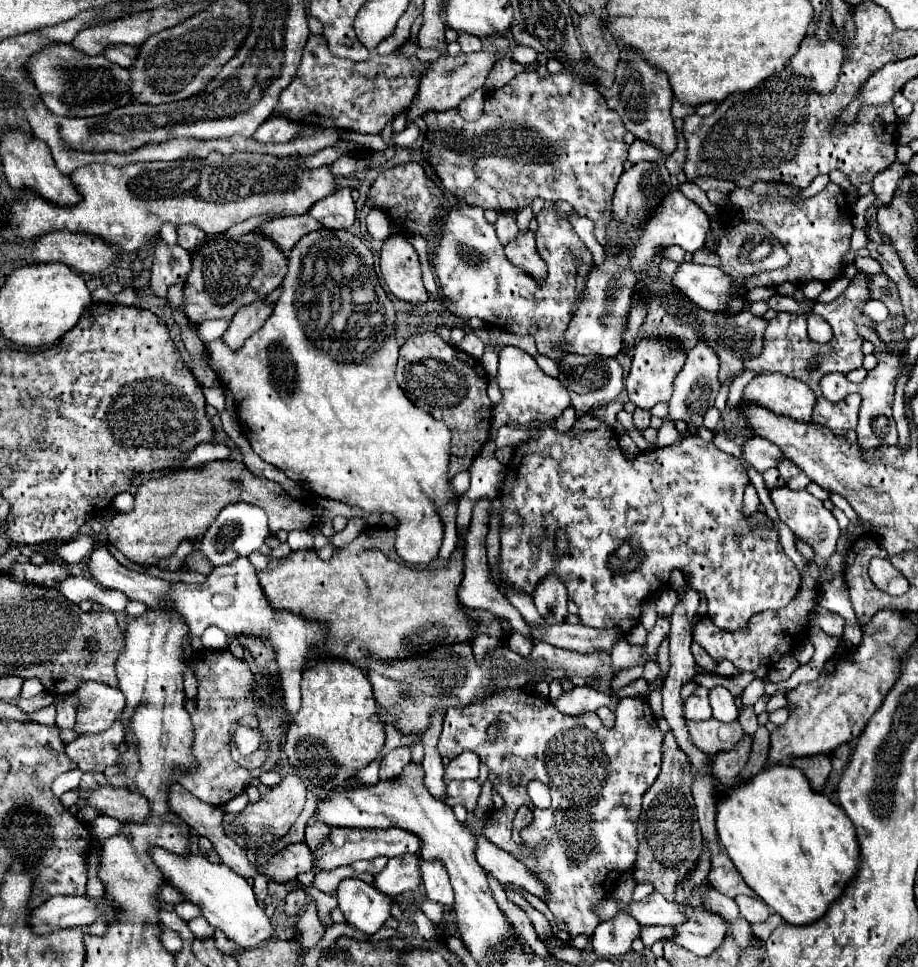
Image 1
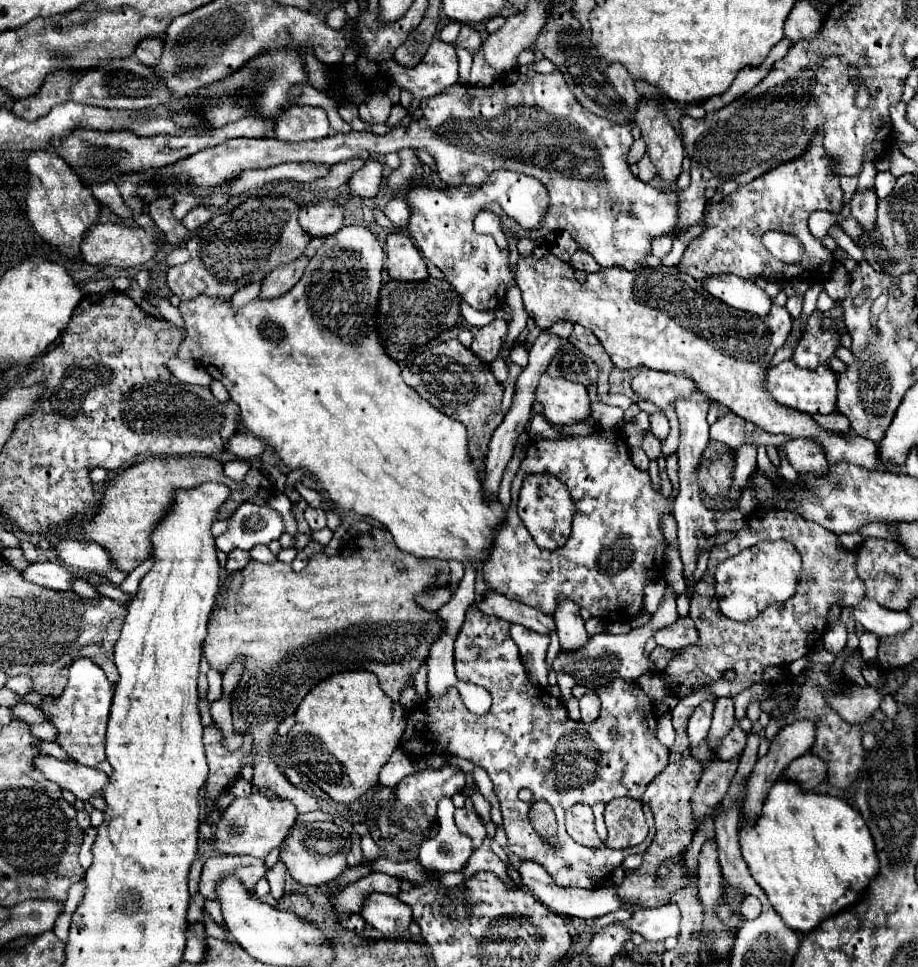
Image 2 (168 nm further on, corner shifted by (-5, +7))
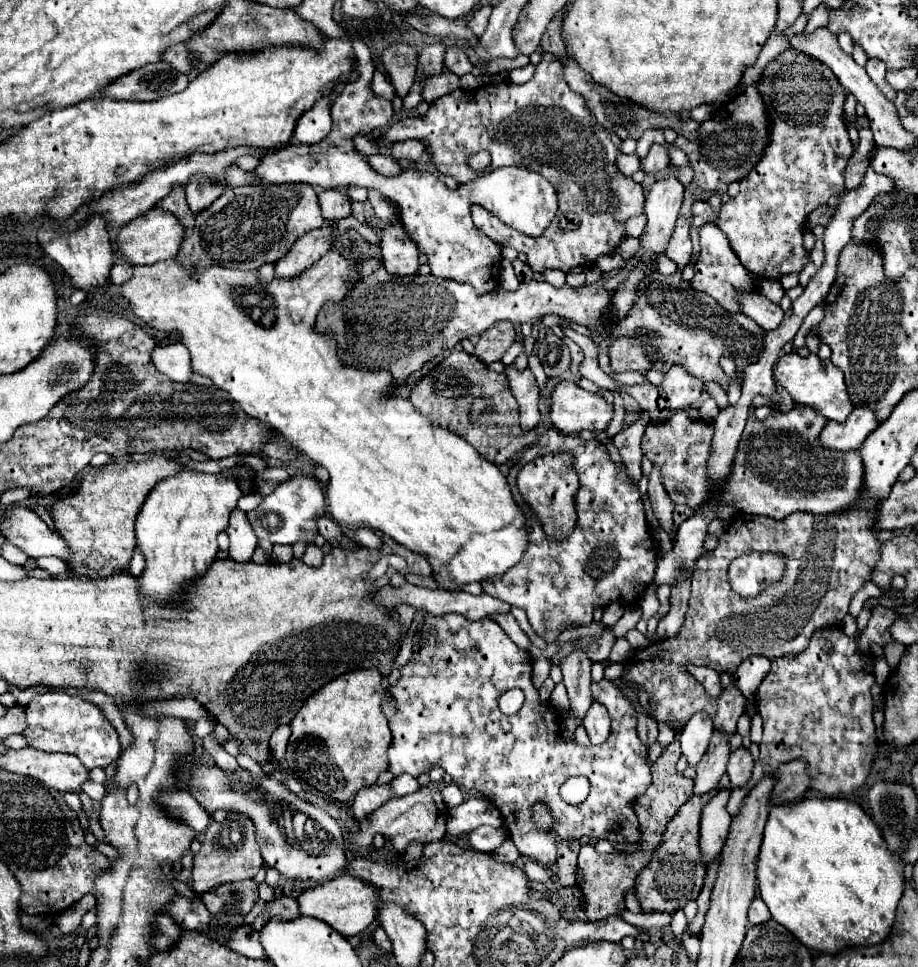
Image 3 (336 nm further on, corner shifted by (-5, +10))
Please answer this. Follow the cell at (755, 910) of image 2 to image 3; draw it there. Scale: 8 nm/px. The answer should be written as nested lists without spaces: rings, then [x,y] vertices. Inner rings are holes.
[[[755,896],[751,906],[749,906],[749,922],[751,924],[763,924],[763,920],[769,920],[769,918],[771,918],[769,908],[765,906],[765,902],[759,896]]]

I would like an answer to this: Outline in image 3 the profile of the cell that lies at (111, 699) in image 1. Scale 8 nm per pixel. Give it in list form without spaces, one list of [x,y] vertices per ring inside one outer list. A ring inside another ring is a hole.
[[[57,690],[37,694],[27,704],[27,720],[29,720],[29,728],[25,730],[25,736],[33,748],[45,752],[77,754],[89,770],[97,766],[105,768],[113,764],[117,752],[121,750],[119,734],[105,718],[103,710],[93,702],[85,700],[81,694],[67,694]]]

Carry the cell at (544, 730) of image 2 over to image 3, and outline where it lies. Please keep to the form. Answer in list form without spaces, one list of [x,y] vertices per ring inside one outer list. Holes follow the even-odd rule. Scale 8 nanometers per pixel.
[[[429,614],[419,634],[427,638],[427,644],[421,646],[417,654],[413,654],[409,664],[403,666],[399,682],[389,688],[389,694],[395,698],[395,706],[383,706],[393,732],[387,768],[391,774],[399,776],[401,772],[407,772],[411,776],[419,776],[423,772],[429,772],[433,764],[443,766],[443,770],[453,776],[453,782],[457,786],[465,786],[473,792],[483,794],[487,800],[493,800],[503,816],[503,826],[517,846],[519,854],[539,862],[545,868],[553,868],[555,864],[557,840],[581,836],[605,838],[609,832],[615,832],[617,838],[631,838],[631,844],[637,844],[641,840],[639,820],[635,814],[635,798],[641,796],[645,788],[649,788],[653,780],[653,764],[649,762],[647,748],[641,744],[637,734],[637,710],[619,686],[605,678],[591,684],[593,698],[609,710],[611,734],[605,744],[585,748],[575,740],[569,740],[561,728],[557,728],[555,732],[555,708],[549,702],[539,702],[539,692],[531,682],[533,662],[529,654],[517,648],[517,644],[511,642],[511,638],[497,622],[493,622],[491,618],[473,622],[461,614]],[[509,688],[521,688],[525,692],[525,704],[513,716],[501,714],[497,706],[499,696]],[[571,776],[585,776],[591,782],[587,800],[577,806],[565,804],[559,796],[559,786]],[[537,800],[549,804],[555,818],[555,836],[545,836],[545,832],[533,824],[531,804],[535,804]]]

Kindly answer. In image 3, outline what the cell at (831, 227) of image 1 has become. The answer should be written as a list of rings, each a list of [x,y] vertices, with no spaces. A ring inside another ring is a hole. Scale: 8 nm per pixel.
[[[789,48],[767,64],[759,88],[765,102],[771,102],[769,112],[775,116],[773,144],[769,144],[761,164],[739,182],[739,194],[721,204],[719,212],[713,212],[709,202],[695,202],[691,264],[699,258],[699,228],[713,222],[727,236],[733,252],[751,274],[781,280],[785,274],[799,274],[809,262],[809,252],[803,246],[805,220],[813,208],[845,190],[843,172],[853,146],[843,124],[845,90],[819,60]]]

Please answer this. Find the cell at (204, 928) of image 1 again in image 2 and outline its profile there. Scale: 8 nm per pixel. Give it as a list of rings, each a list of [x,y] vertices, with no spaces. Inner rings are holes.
[[[197,893],[189,899],[187,919],[189,919],[189,923],[195,923],[195,921],[201,921],[201,917],[203,917],[203,897]]]

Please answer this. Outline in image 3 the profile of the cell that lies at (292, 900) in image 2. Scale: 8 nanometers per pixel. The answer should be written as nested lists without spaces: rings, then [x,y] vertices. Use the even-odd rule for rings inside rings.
[[[283,894],[279,898],[273,898],[265,908],[265,914],[259,916],[251,926],[257,930],[261,928],[261,924],[265,924],[265,920],[269,920],[269,916],[281,916],[283,920],[289,920],[289,918],[297,918],[299,916],[299,904],[297,904],[297,898],[291,896],[291,894]]]

